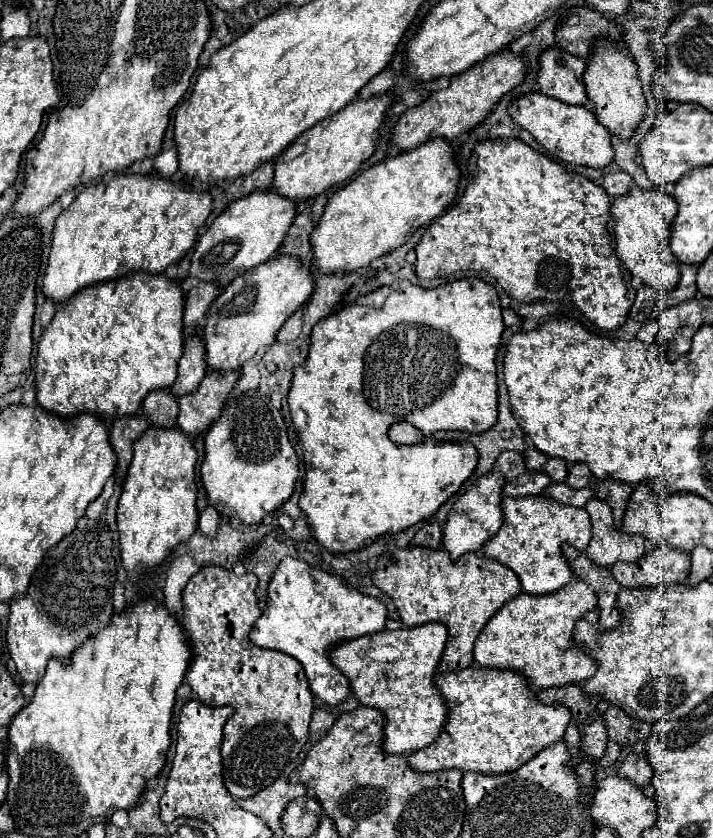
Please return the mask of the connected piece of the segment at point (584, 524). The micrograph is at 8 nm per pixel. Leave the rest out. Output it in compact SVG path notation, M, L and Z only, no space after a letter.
M543 495L521 499L503 497L503 525L485 543L483 553L513 569L525 593L545 595L565 587L573 579L573 571L569 571L569 563L565 563L565 557L561 555L561 543L565 541L575 545L579 551L589 545L591 521L585 509L553 503L553 499L545 499Z

